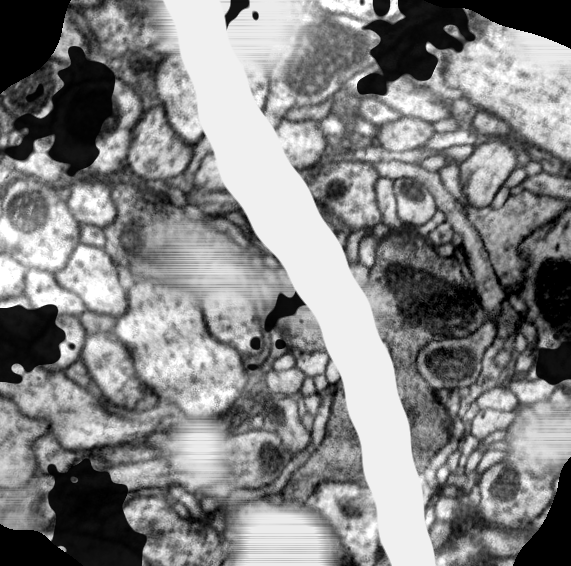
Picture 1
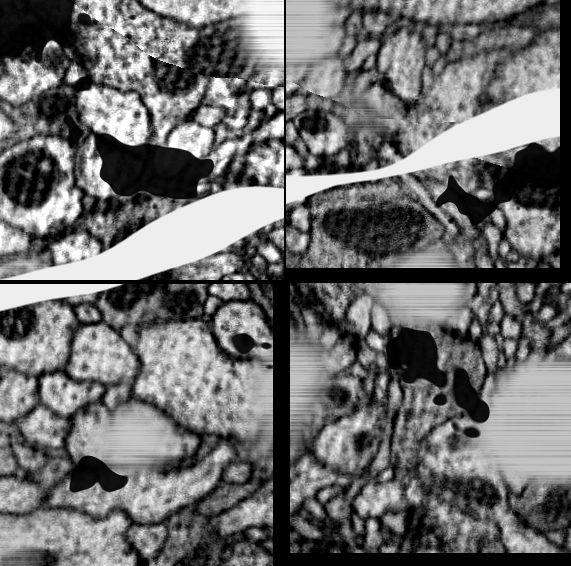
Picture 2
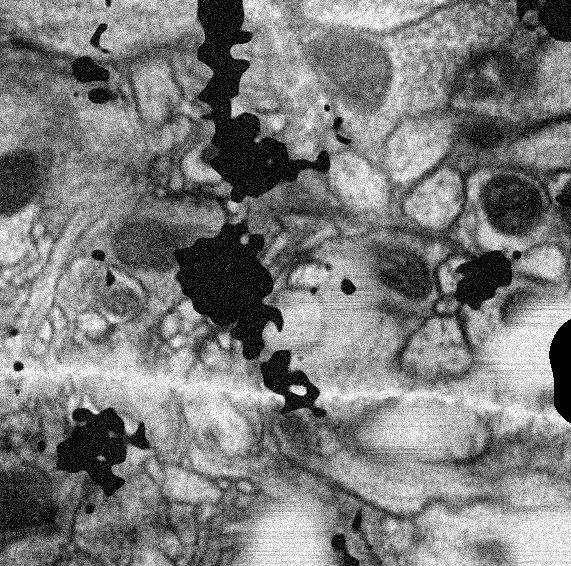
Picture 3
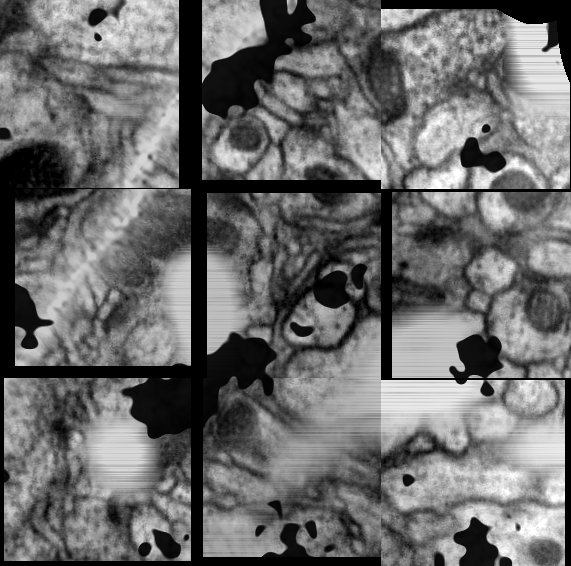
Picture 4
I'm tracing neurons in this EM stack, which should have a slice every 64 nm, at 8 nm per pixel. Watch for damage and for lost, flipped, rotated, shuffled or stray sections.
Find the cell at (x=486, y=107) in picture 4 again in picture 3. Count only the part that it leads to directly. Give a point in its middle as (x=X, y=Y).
(x=415, y=147)

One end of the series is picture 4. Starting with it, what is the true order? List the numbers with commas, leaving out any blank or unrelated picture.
4, 1, 2, 3

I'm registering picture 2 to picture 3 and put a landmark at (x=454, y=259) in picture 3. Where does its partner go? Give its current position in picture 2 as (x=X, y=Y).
(x=84, y=234)

